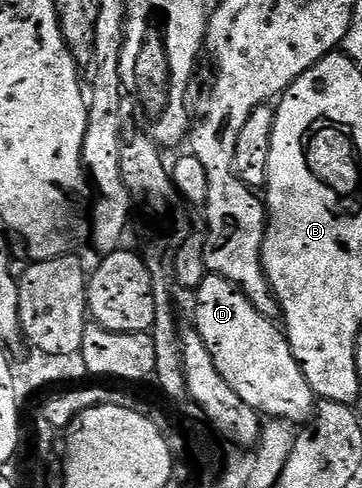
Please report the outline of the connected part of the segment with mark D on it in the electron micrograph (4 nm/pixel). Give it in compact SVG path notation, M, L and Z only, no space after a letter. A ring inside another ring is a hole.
M207 273L192 299L193 326L198 328L204 345L208 345L220 377L236 389L236 397L240 397L244 405L252 405L259 416L283 419L293 425L309 423L316 396L292 353L285 330L279 324L277 327L271 316L260 314L237 285L219 275Z

